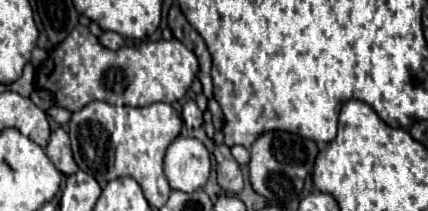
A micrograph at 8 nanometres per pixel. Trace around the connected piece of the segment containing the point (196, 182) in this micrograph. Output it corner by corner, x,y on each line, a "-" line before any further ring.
176,137
164,157
164,173
172,189
192,193
206,185
212,171
208,149
194,137

